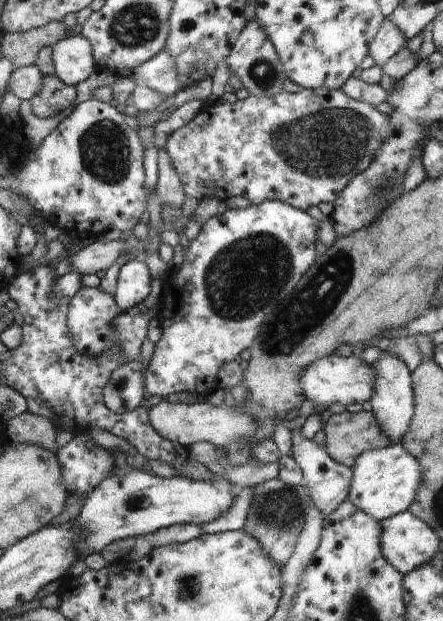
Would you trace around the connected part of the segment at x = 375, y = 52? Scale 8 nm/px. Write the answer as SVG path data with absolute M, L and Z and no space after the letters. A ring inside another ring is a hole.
M386 17L378 34L374 36L374 40L370 44L370 56L375 60L375 64L382 67L406 46L406 42L406 37L389 20L389 17Z

